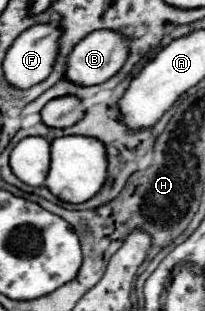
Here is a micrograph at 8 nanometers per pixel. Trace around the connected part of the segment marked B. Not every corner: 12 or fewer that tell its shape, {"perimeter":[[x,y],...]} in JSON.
{"perimeter":[[100,29],[70,53],[66,77],[96,85],[130,55],[128,37]]}

